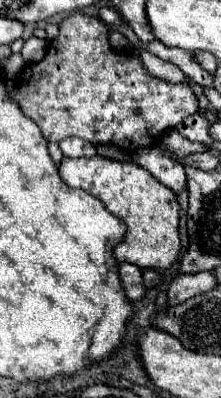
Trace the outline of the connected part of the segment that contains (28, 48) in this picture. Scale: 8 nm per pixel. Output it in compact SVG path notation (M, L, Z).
M31 36L29 40L25 40L25 46L21 48L21 56L25 58L25 62L41 62L45 56L45 40L39 40L35 36Z

